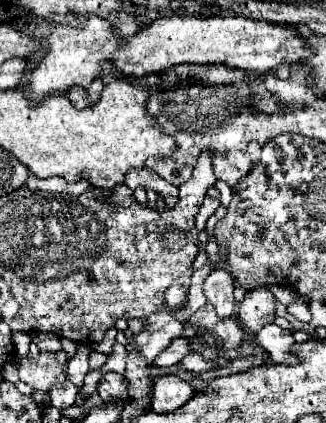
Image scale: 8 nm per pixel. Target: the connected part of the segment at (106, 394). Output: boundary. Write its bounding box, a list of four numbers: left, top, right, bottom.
[97,372,127,402]

